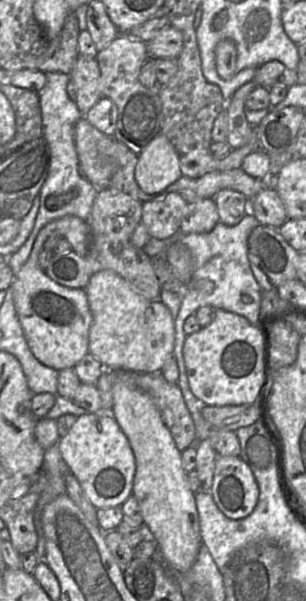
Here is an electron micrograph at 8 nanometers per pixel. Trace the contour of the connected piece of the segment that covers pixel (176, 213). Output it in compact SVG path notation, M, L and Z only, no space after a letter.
M168 193L155 200L142 203L141 222L145 225L151 238L165 240L180 231L183 217L187 214L187 201L177 193Z

